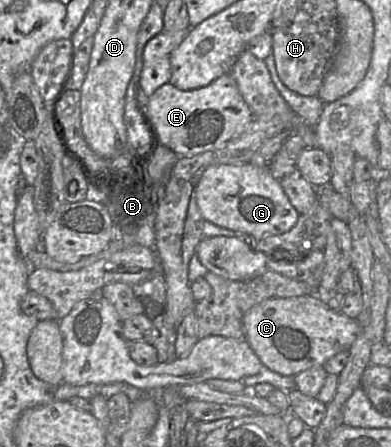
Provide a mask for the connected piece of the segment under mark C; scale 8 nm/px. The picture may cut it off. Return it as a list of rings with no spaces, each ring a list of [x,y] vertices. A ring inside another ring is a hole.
[[[316,295],[266,299],[245,313],[243,329],[263,365],[284,376],[324,366],[337,353],[349,350],[360,333],[356,319],[332,309]]]

